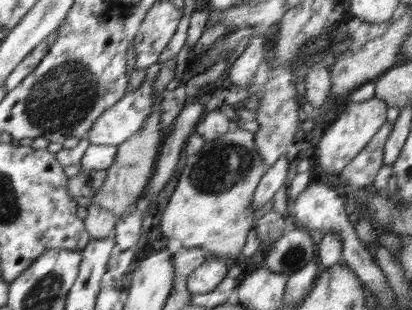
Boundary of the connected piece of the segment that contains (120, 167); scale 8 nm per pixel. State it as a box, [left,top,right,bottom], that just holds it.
[92,58,176,218]

